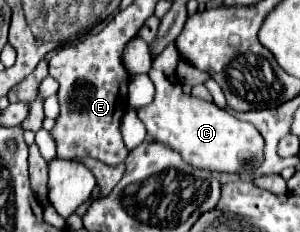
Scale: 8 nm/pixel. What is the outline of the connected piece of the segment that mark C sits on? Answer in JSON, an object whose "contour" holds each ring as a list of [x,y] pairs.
{"contour":[[[172,41],[166,49],[152,61],[148,77],[156,85],[156,97],[148,107],[138,109],[138,117],[146,125],[148,135],[178,151],[182,159],[196,167],[214,173],[254,173],[264,161],[264,137],[252,123],[240,121],[230,115],[226,109],[220,109],[216,103],[196,99],[182,93],[182,85],[176,77],[178,51]]]}

